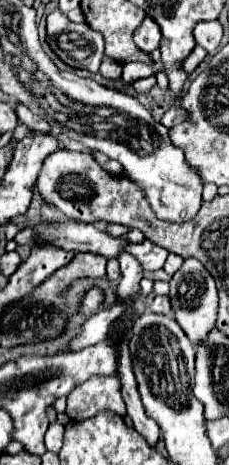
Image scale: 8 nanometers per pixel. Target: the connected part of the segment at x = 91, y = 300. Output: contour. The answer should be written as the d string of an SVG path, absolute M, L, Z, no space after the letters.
M94 288L94 290L86 292L84 302L82 302L82 312L86 312L86 314L96 312L98 306L100 306L100 302L102 302L102 292L100 292L100 288Z

